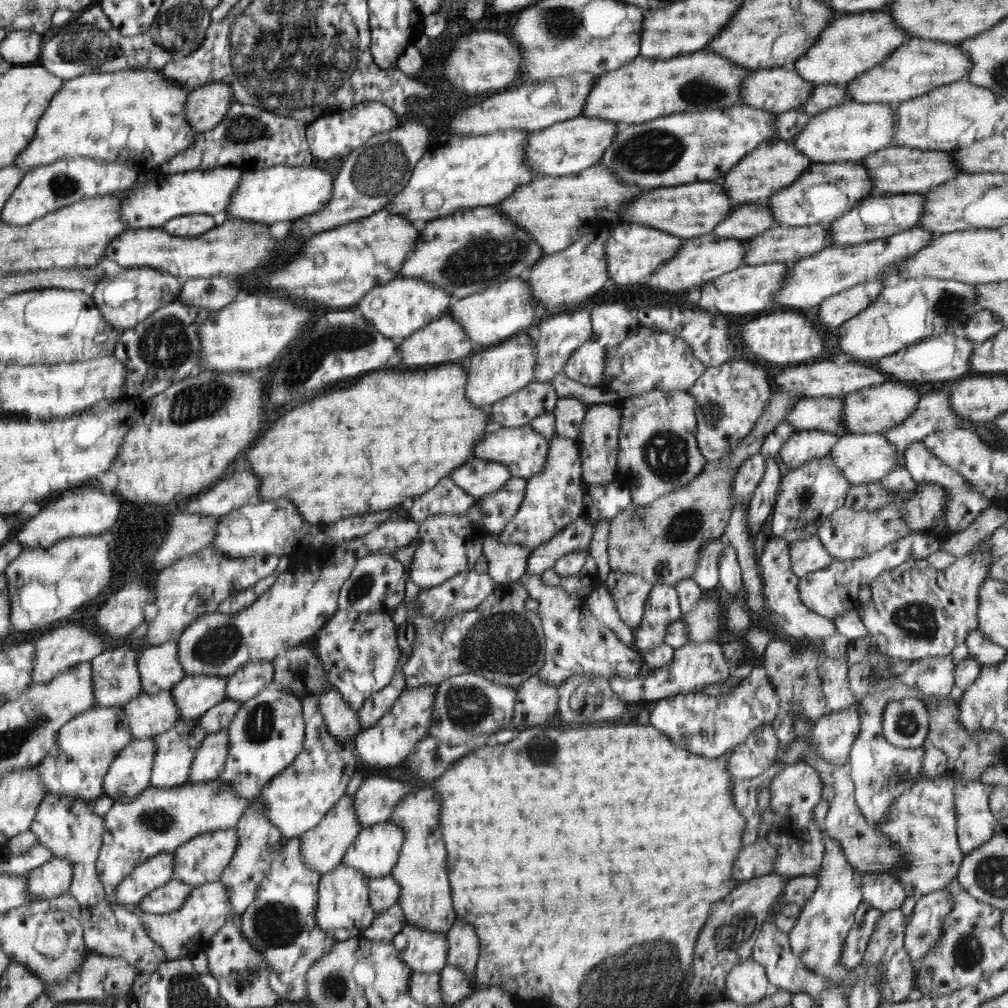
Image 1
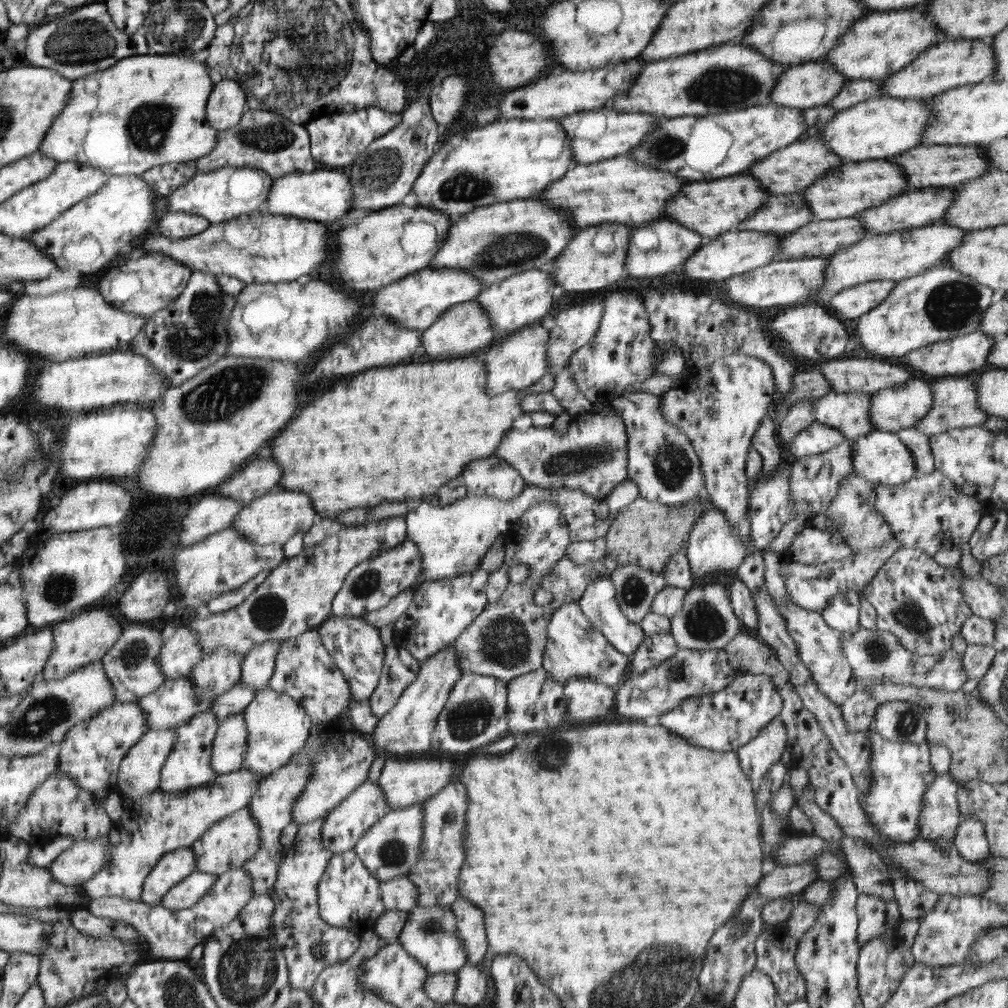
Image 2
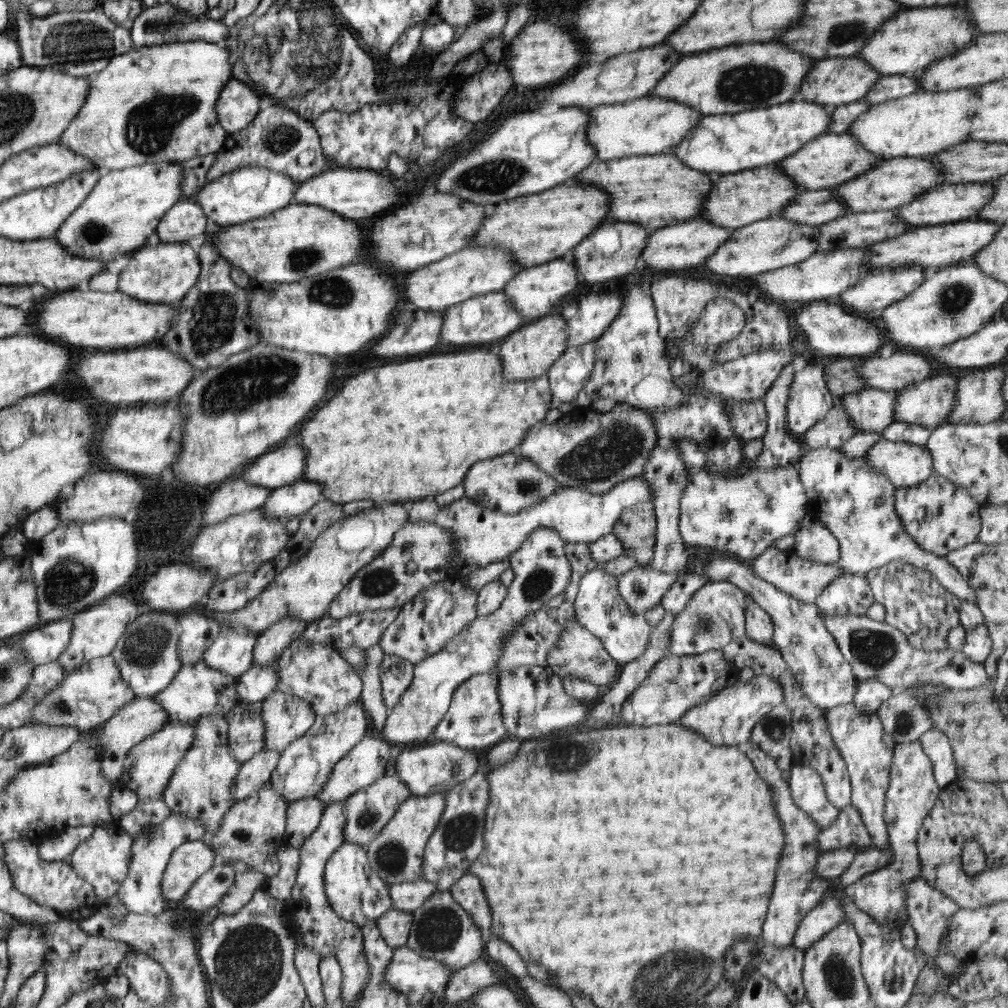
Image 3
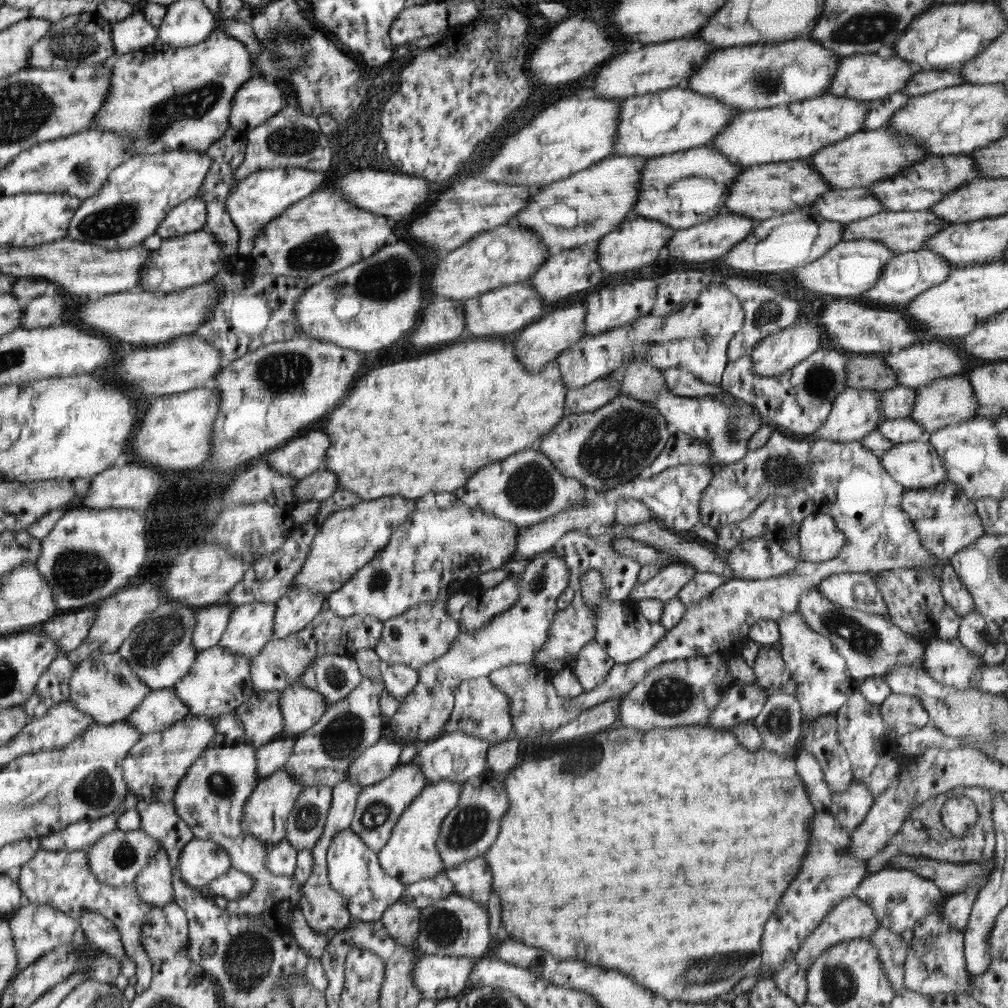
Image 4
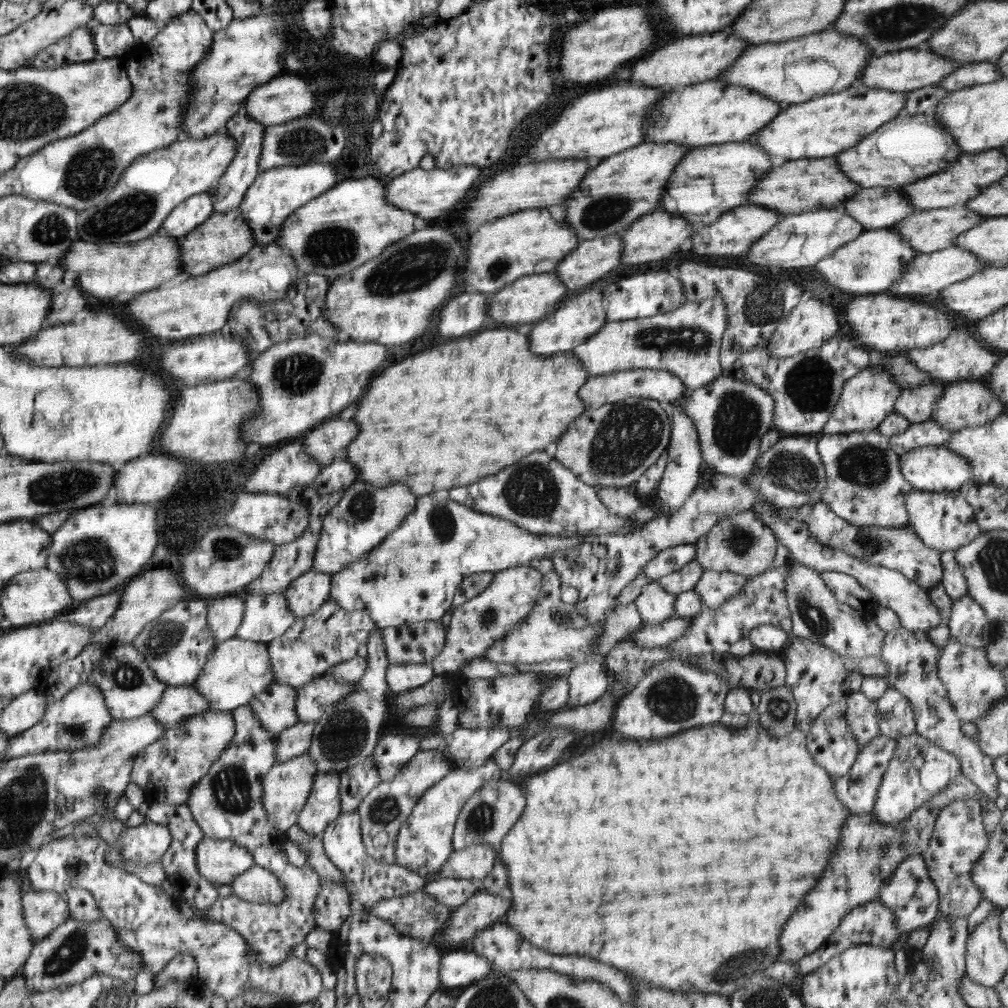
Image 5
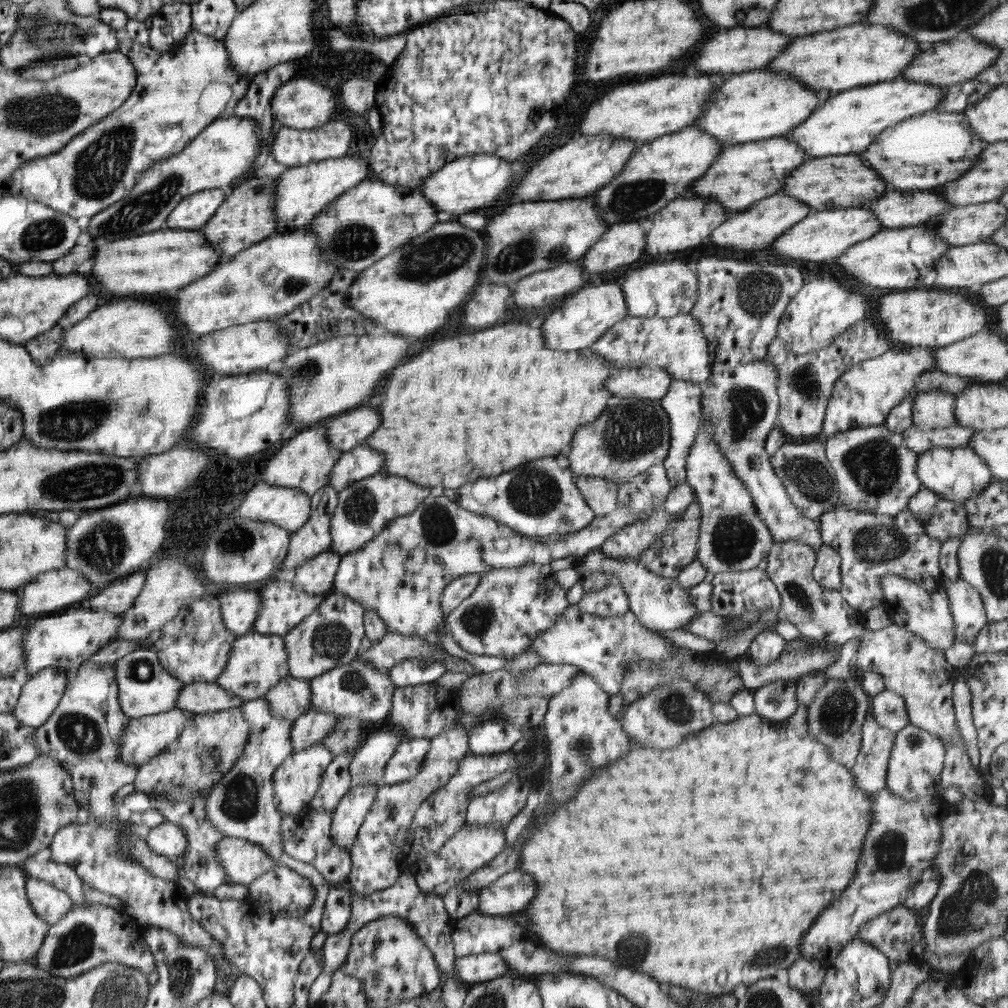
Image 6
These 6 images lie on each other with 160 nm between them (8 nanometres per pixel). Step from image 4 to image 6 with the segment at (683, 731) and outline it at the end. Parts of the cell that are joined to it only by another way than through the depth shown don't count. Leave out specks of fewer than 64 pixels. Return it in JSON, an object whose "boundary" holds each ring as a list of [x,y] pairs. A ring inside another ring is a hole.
{"boundary":[[[798,704],[797,711],[789,719],[778,722],[754,713],[739,716],[727,723],[714,723],[688,735],[680,746],[673,748],[662,750],[634,745],[620,760],[599,768],[573,798],[546,804],[544,809],[542,807],[534,814],[530,821],[530,824],[534,824],[534,835],[530,835],[520,847],[517,867],[526,874],[534,874],[538,882],[534,906],[529,904],[526,909],[530,932],[539,936],[539,941],[546,942],[544,945],[550,952],[564,956],[594,956],[620,966],[638,964],[626,968],[642,972],[662,984],[678,985],[714,996],[731,992],[733,988],[738,988],[738,984],[751,985],[763,977],[782,978],[784,970],[800,959],[800,938],[805,936],[820,912],[841,898],[842,892],[850,884],[852,872],[856,872],[862,854],[866,832],[870,831],[874,796],[857,788],[853,772],[846,765],[835,761],[825,744],[812,738],[805,704]]]}

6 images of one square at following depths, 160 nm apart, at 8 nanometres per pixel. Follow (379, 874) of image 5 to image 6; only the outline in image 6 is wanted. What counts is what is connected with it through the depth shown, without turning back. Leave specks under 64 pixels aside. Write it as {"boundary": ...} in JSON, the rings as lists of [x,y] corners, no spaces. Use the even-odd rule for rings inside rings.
{"boundary":[[[360,783],[352,787],[338,803],[332,813],[330,838],[334,846],[340,846],[348,856],[357,840],[358,830],[365,821],[374,799],[377,798],[379,785]]]}

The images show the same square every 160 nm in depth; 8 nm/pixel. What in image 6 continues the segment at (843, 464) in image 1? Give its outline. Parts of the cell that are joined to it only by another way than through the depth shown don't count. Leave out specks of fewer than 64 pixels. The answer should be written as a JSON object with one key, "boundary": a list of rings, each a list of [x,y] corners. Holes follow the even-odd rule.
{"boundary":[[[934,447],[919,455],[916,462],[916,476],[922,487],[954,502],[963,503],[978,496],[994,482],[986,461],[970,447]]]}

